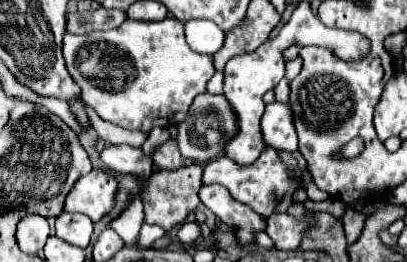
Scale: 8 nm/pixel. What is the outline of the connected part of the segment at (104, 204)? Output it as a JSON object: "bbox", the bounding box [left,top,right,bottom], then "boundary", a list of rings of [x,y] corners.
{"bbox":[65,168,117,222],"boundary":[[[93,168],[89,174],[81,176],[71,192],[67,194],[65,212],[87,214],[93,222],[101,220],[113,208],[113,196],[117,190],[117,180],[105,174],[101,168]]]}

